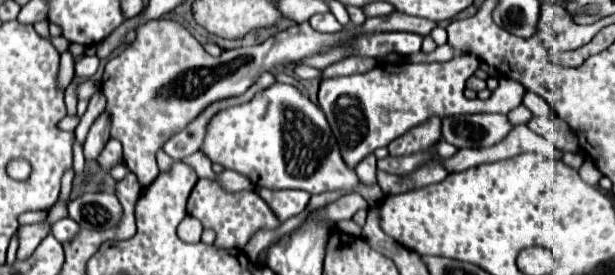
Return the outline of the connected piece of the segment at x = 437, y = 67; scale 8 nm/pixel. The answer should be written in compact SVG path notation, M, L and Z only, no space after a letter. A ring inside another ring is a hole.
M470 54L452 58L450 62L378 64L366 74L322 80L318 102L344 152L344 160L356 166L376 148L388 146L392 140L424 124L432 116L446 118L480 112L508 114L522 102L524 86L512 78L500 78L500 86L488 100L468 100L464 96L464 82L474 74L476 66L480 66L480 60Z

